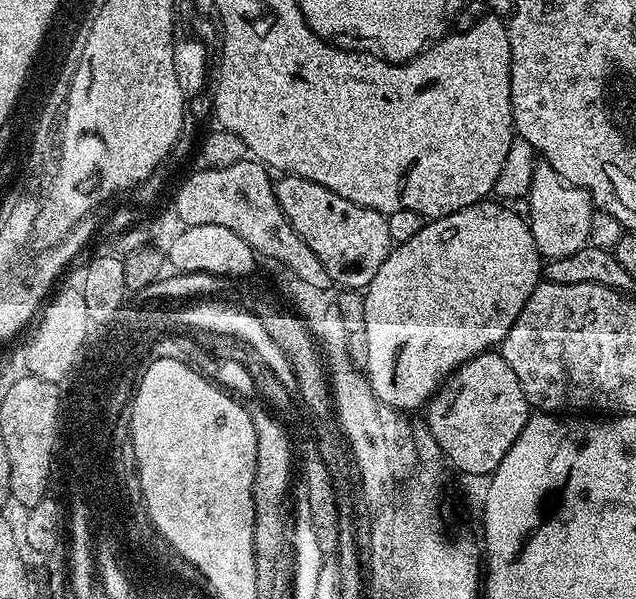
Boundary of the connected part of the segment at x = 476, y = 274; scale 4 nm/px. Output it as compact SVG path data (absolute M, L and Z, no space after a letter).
M488 199L465 207L461 211L453 211L453 215L428 220L421 227L421 231L413 235L413 239L396 244L392 248L385 263L381 263L381 271L377 271L377 275L373 275L373 279L367 284L363 297L364 325L362 327L362 332L366 334L368 351L365 376L371 382L375 398L388 410L419 408L422 410L435 397L441 382L450 377L459 366L476 357L478 353L485 353L502 346L505 335L509 335L509 329L513 327L517 315L521 315L529 295L533 295L541 280L541 256L537 243L534 242L528 222L522 216L519 218L511 209L514 208L498 200Z

